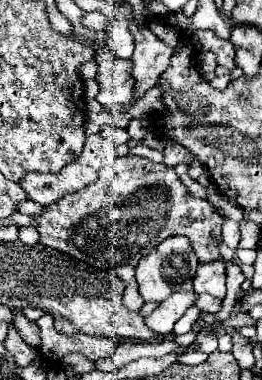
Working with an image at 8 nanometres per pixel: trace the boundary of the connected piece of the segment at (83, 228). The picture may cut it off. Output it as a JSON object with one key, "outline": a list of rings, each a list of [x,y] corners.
{"outline":[[[130,154],[118,156],[116,162],[110,162],[100,170],[100,176],[96,182],[92,182],[90,186],[84,186],[78,192],[66,194],[64,198],[60,198],[50,206],[44,206],[42,214],[32,216],[32,220],[36,220],[36,230],[44,246],[70,254],[72,258],[82,260],[94,268],[116,270],[122,282],[126,284],[124,304],[128,310],[138,310],[144,304],[144,300],[138,294],[138,284],[134,278],[136,264],[168,236],[176,236],[176,234],[186,236],[200,264],[214,262],[220,258],[220,244],[212,236],[212,230],[222,224],[222,216],[214,210],[214,206],[208,200],[192,196],[186,190],[186,186],[178,180],[174,168],[166,164],[154,164],[148,158],[140,158],[140,156],[130,156]]]}

